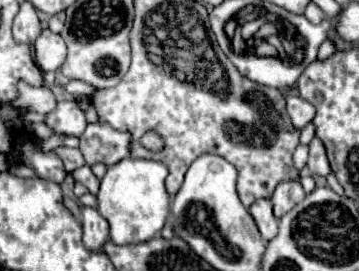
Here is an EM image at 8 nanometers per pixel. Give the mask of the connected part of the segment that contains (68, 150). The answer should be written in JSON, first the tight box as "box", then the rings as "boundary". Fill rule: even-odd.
{"box":[54,147,84,171],"boundary":[[[56,147],[54,153],[58,153],[58,157],[62,159],[66,171],[74,171],[76,167],[84,165],[84,159],[82,159],[82,153],[78,149],[72,149],[72,147]]]}

